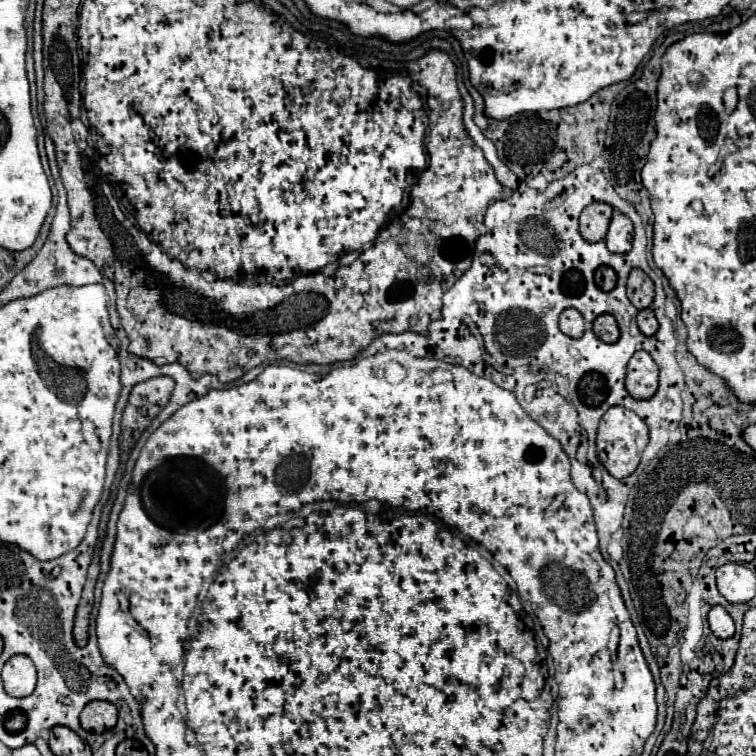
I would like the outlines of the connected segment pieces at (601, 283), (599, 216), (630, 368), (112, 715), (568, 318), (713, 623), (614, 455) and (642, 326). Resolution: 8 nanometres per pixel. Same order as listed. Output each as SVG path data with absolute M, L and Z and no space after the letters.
M601 266L601 268L595 272L595 282L597 282L597 286L599 286L601 290L611 292L611 290L615 288L615 284L617 284L617 274L615 274L615 270L609 268L609 266Z
M603 202L589 204L579 218L579 232L587 242L601 242L609 230L609 220L613 218L613 208Z
M635 352L627 364L625 388L635 400L649 400L657 392L659 368L647 352Z
M89 702L81 712L81 728L87 732L107 732L117 724L117 708L111 702Z
M567 308L567 310L563 310L563 314L559 318L559 328L569 338L581 338L585 332L585 320L577 310Z
M713 606L709 616L709 626L711 626L711 632L717 636L717 638L731 638L735 634L735 624L733 624L733 618L727 614L727 610L723 606Z
M611 406L601 422L599 422L599 432L597 432L597 458L599 462L607 468L607 472L615 478L625 478L635 472L635 468L641 462L641 454L649 442L647 426L645 422L631 410L623 406Z
M645 308L645 310L641 310L637 314L637 324L639 324L639 330L645 336L653 336L657 332L657 328L659 328L659 322L657 322L657 318L655 318L651 308Z

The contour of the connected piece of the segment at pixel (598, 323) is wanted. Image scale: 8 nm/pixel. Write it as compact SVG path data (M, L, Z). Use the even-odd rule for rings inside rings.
M603 314L593 322L593 332L607 344L615 344L619 340L619 326L609 314Z

